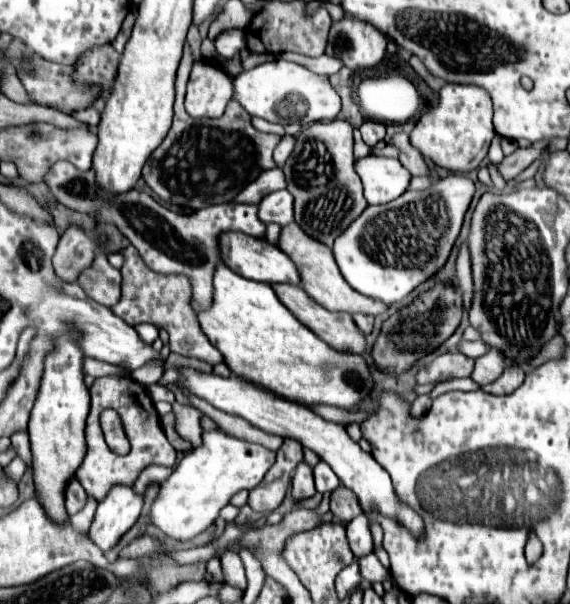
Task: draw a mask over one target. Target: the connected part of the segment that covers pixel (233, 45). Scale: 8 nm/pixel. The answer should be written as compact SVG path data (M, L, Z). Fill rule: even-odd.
M229 30L229 32L221 32L215 40L213 40L215 50L225 56L225 58L233 58L241 48L245 48L245 32L243 30Z

